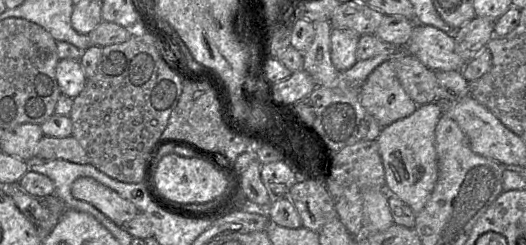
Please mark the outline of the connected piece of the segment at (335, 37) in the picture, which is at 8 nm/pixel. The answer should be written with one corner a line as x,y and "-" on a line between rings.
332,28
331,40
331,61
334,67
344,72
350,69
358,60
356,49
360,35
351,29

